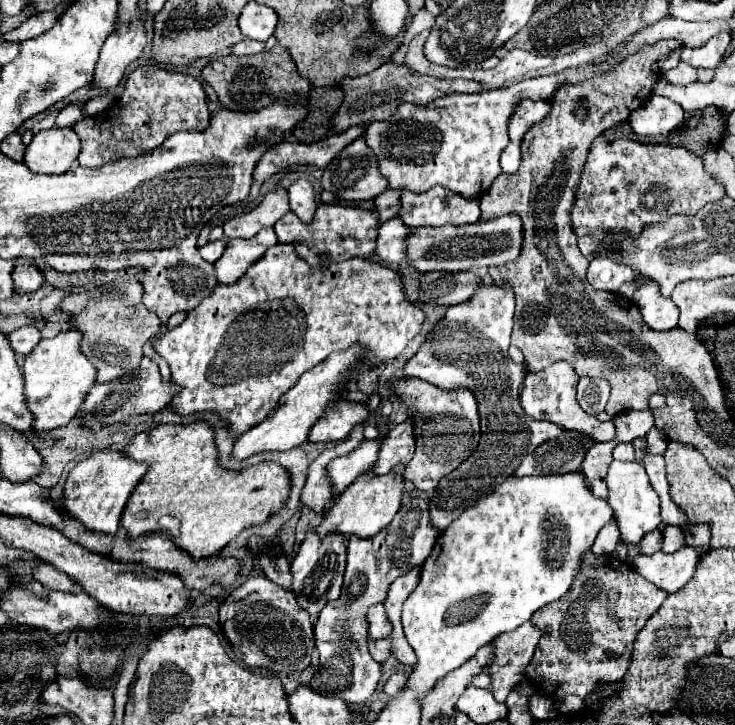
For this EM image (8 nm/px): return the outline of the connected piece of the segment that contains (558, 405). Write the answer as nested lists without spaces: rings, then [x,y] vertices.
[[[555,362],[541,372],[529,372],[523,380],[523,390],[519,396],[521,408],[533,420],[547,420],[547,422],[565,426],[569,430],[579,430],[583,434],[589,434],[595,442],[613,440],[615,438],[615,425],[612,421],[599,422],[595,416],[589,416],[579,408],[579,404],[575,400],[577,380],[579,380],[577,372],[567,362]]]

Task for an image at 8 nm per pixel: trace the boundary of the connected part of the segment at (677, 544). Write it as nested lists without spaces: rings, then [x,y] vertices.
[[[665,526],[663,528],[663,552],[677,552],[679,548],[685,546],[685,534],[677,526]]]

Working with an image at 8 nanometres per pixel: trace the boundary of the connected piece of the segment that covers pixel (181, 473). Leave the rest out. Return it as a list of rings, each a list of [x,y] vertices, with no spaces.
[[[197,422],[189,426],[183,424],[155,426],[147,432],[133,436],[123,446],[123,454],[135,462],[147,464],[147,472],[143,474],[141,482],[135,486],[133,496],[129,496],[121,516],[121,526],[125,528],[127,536],[135,540],[139,536],[159,532],[159,518],[175,516],[179,518],[181,528],[179,528],[179,536],[173,538],[173,542],[175,546],[191,554],[191,558],[195,560],[215,556],[219,550],[225,548],[225,544],[235,540],[241,530],[263,524],[271,514],[281,510],[281,506],[289,496],[289,474],[285,472],[285,468],[281,468],[275,462],[263,462],[241,472],[221,470],[217,462],[217,448],[213,444],[213,430],[205,422]]]

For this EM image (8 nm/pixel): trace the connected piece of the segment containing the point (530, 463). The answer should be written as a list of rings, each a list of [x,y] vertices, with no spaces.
[[[563,432],[557,442],[547,442],[539,450],[527,454],[513,476],[535,474],[567,474],[575,472],[585,458],[585,438],[577,432]]]

